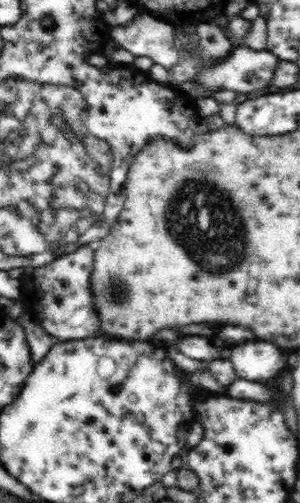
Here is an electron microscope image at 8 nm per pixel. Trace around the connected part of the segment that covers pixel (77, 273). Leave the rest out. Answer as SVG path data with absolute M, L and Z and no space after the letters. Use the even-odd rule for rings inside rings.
M84 245L74 252L55 258L46 266L31 268L20 278L20 305L37 316L37 320L56 341L81 340L96 337L100 331L100 317L92 302L92 289L88 281L94 268L95 246Z

